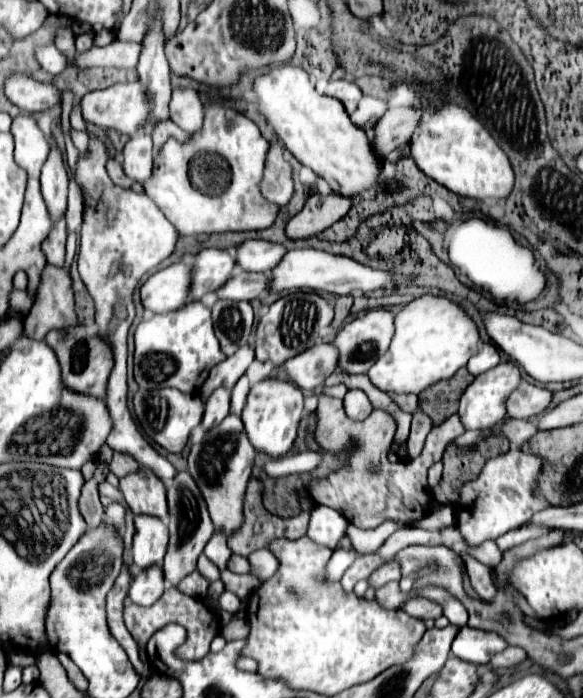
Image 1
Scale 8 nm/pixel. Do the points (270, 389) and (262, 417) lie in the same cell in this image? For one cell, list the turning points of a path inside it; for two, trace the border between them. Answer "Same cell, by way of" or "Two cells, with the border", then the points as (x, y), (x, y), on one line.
Same cell, by way of (270, 403)

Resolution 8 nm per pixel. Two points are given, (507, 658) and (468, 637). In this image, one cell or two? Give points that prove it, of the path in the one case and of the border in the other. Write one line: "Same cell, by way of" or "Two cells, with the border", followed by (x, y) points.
Two cells, with the border (488, 667), (490, 665), (491, 658), (495, 656), (495, 654), (498, 654), (499, 652), (503, 652), (503, 650), (506, 650), (506, 647), (508, 646)

